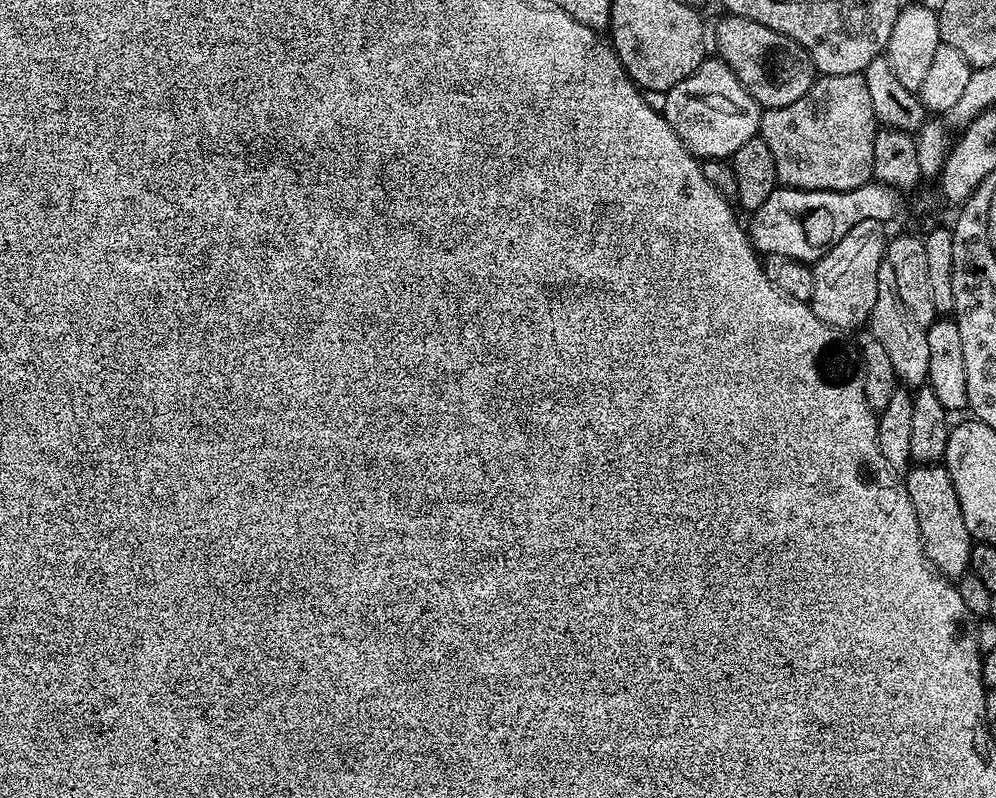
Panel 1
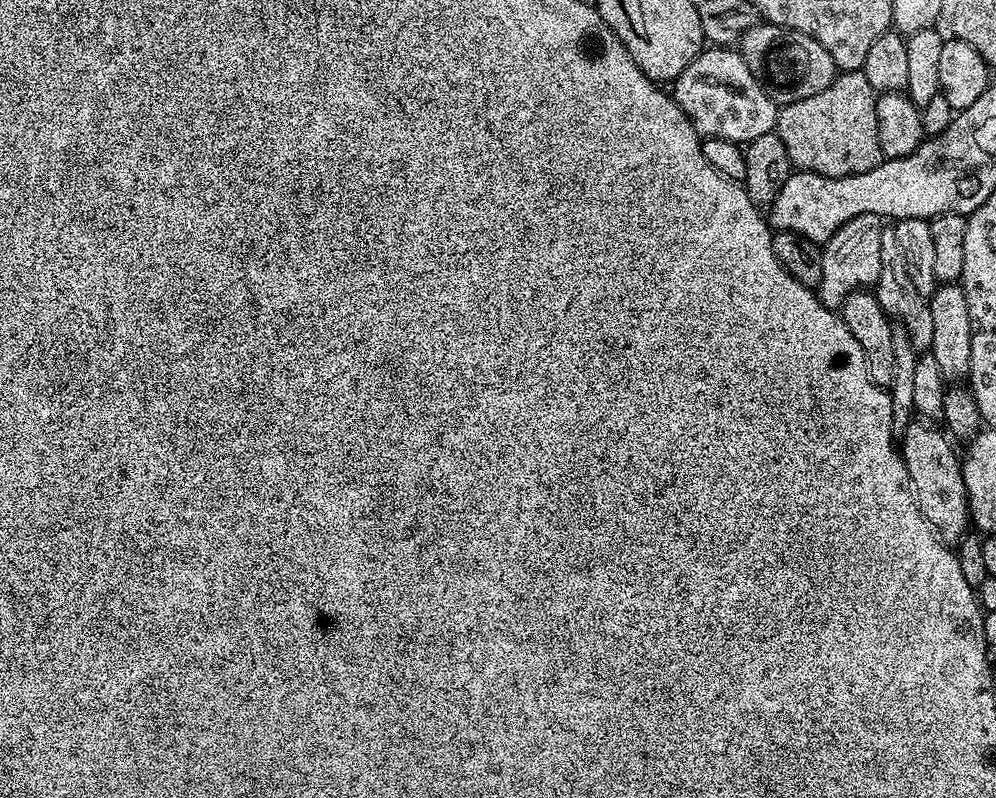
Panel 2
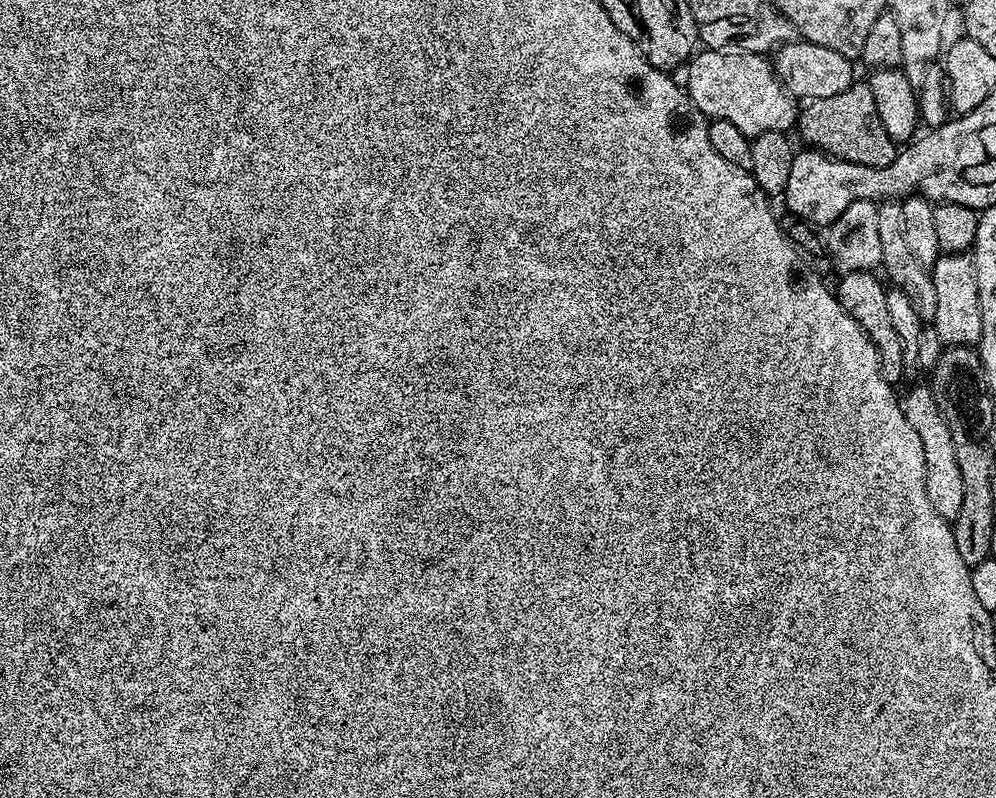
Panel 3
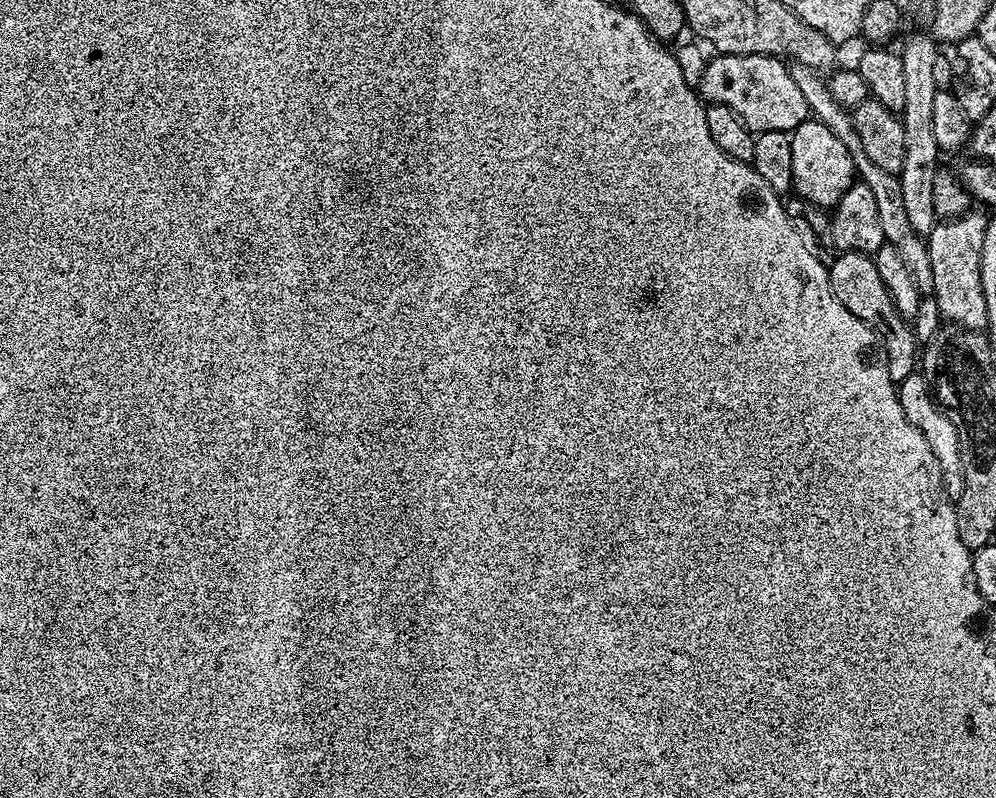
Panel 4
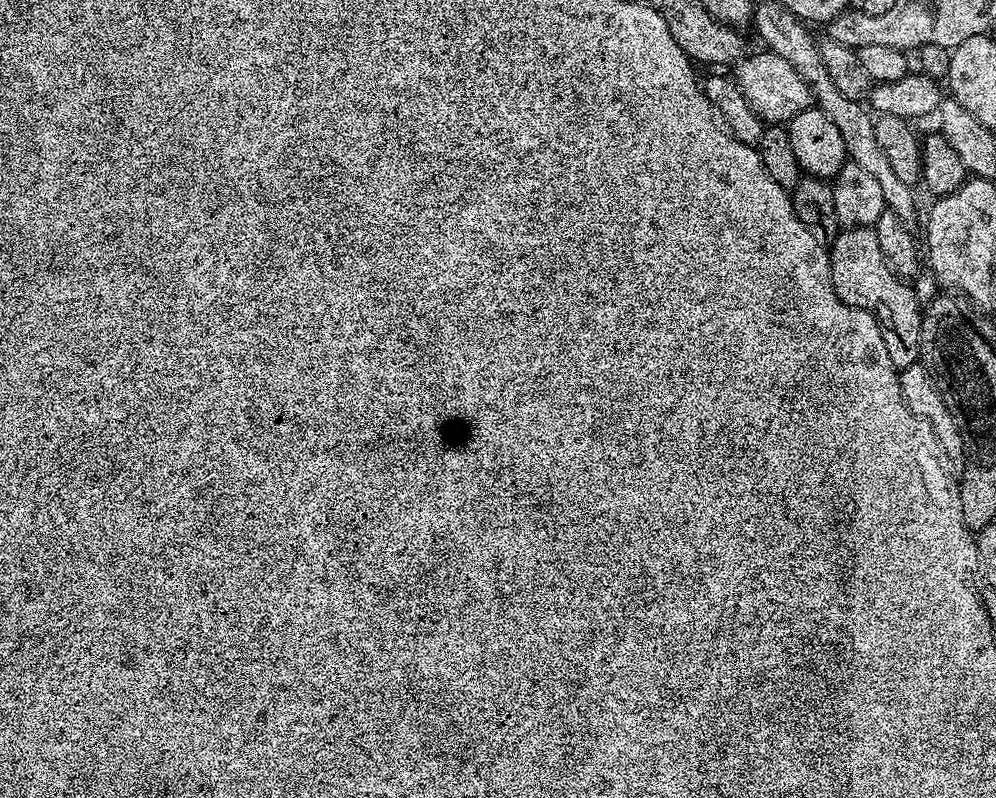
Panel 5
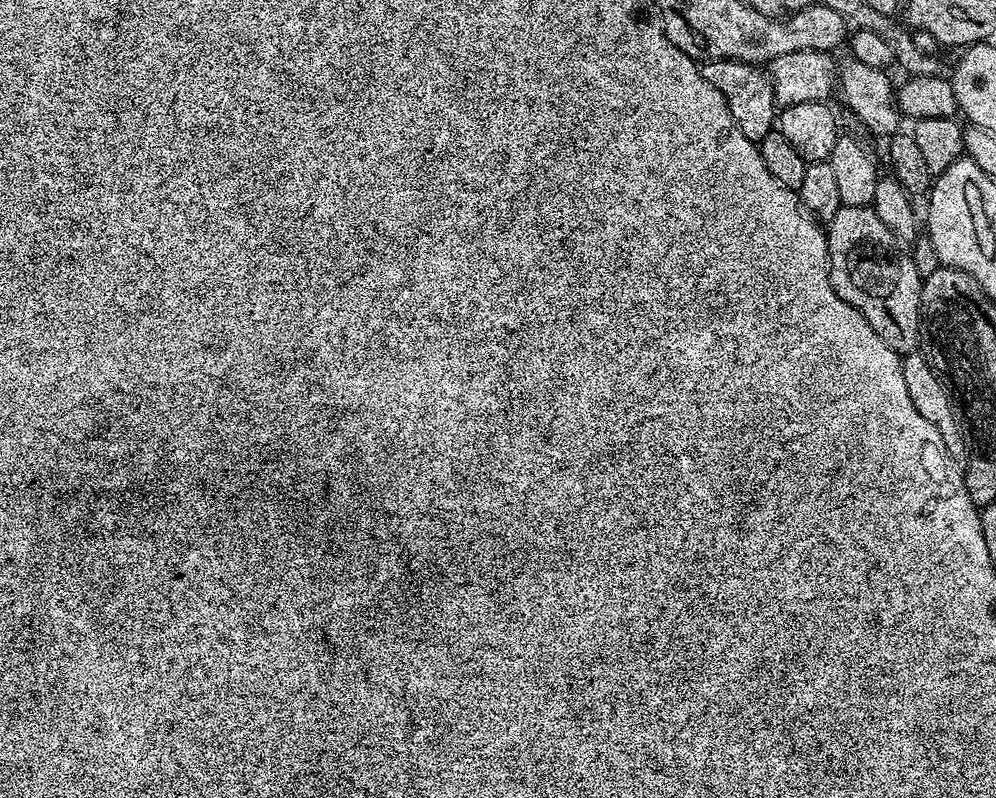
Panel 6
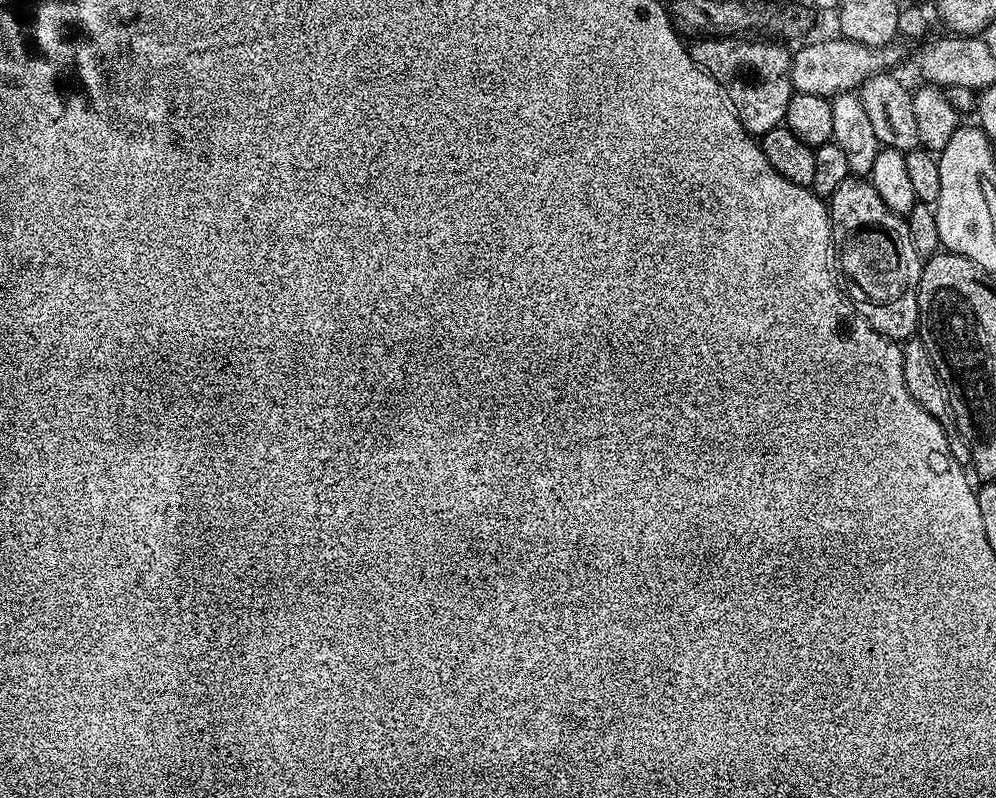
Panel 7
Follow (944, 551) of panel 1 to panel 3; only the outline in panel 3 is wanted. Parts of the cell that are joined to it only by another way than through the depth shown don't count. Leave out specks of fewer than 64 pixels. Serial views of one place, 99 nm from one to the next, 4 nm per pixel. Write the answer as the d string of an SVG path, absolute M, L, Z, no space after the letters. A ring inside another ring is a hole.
M927 383L910 389L905 396L902 396L900 408L906 414L906 422L910 422L910 426L914 426L919 440L922 441L922 458L926 466L926 498L930 498L930 506L934 506L934 510L938 510L941 518L951 522L955 520L958 510L962 510L962 470L958 466L958 458L954 454L954 438L950 438L950 426L944 415L938 410L938 402Z

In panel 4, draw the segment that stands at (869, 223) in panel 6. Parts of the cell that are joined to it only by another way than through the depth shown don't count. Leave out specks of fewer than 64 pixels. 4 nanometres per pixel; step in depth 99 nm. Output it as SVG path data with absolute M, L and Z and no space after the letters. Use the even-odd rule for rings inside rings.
M840 252L828 268L828 281L833 294L838 298L838 302L842 302L842 306L846 306L846 310L850 310L850 314L854 314L854 318L862 318L862 322L866 322L866 326L870 326L876 331L884 350L884 357L888 359L886 370L890 374L892 381L898 386L911 372L917 371L918 341L916 335L912 333L911 323L904 320L902 314L898 314L886 286L882 282L882 274L878 274L875 259L867 252Z

